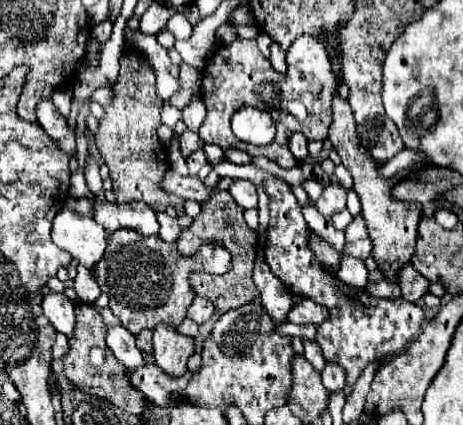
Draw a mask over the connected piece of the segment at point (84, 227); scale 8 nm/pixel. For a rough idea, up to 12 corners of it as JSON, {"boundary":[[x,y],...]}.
{"boundary":[[76,211],[54,217],[52,241],[94,267],[106,229]]}

